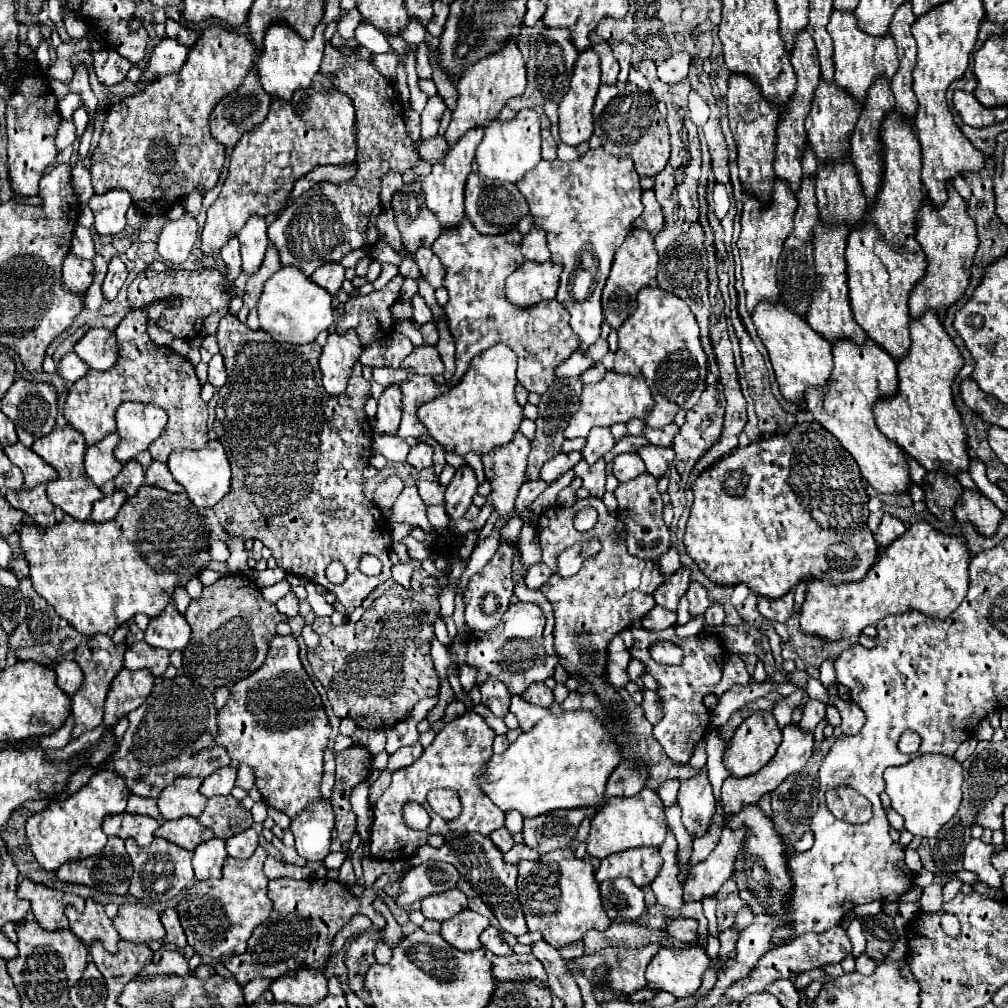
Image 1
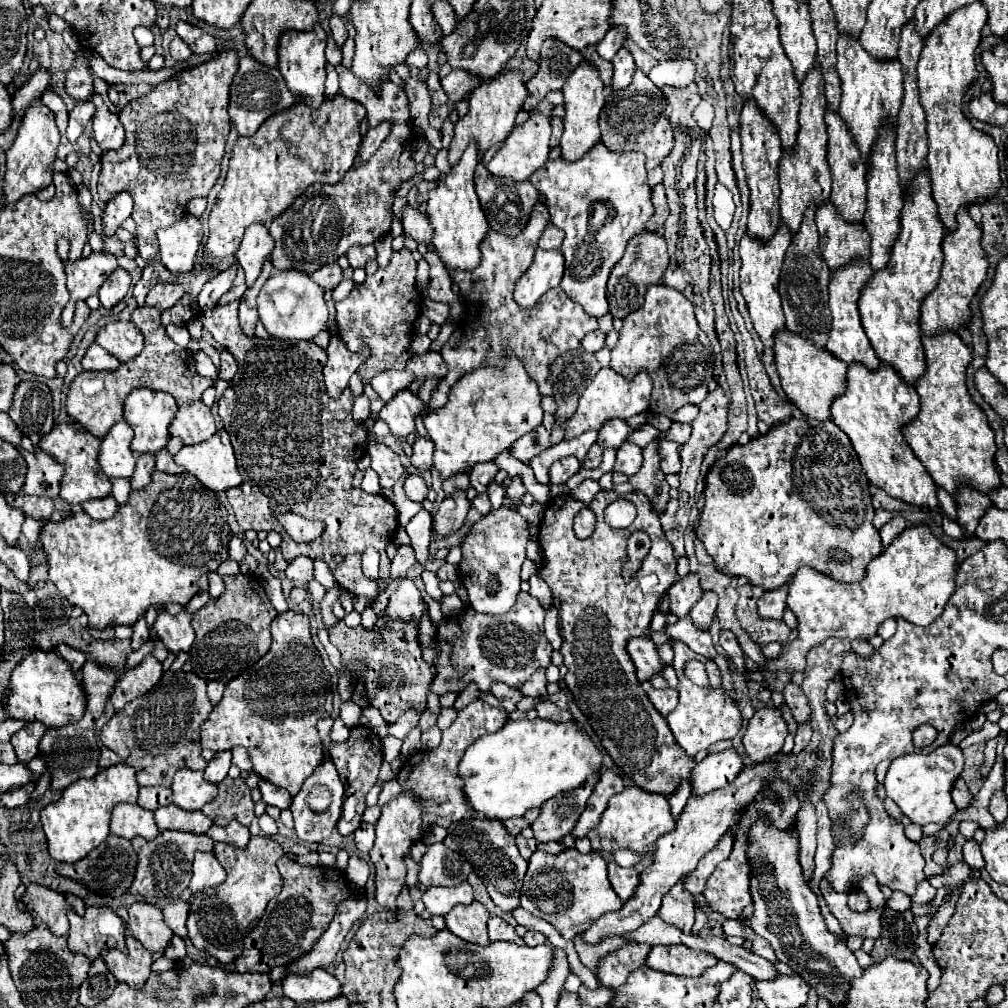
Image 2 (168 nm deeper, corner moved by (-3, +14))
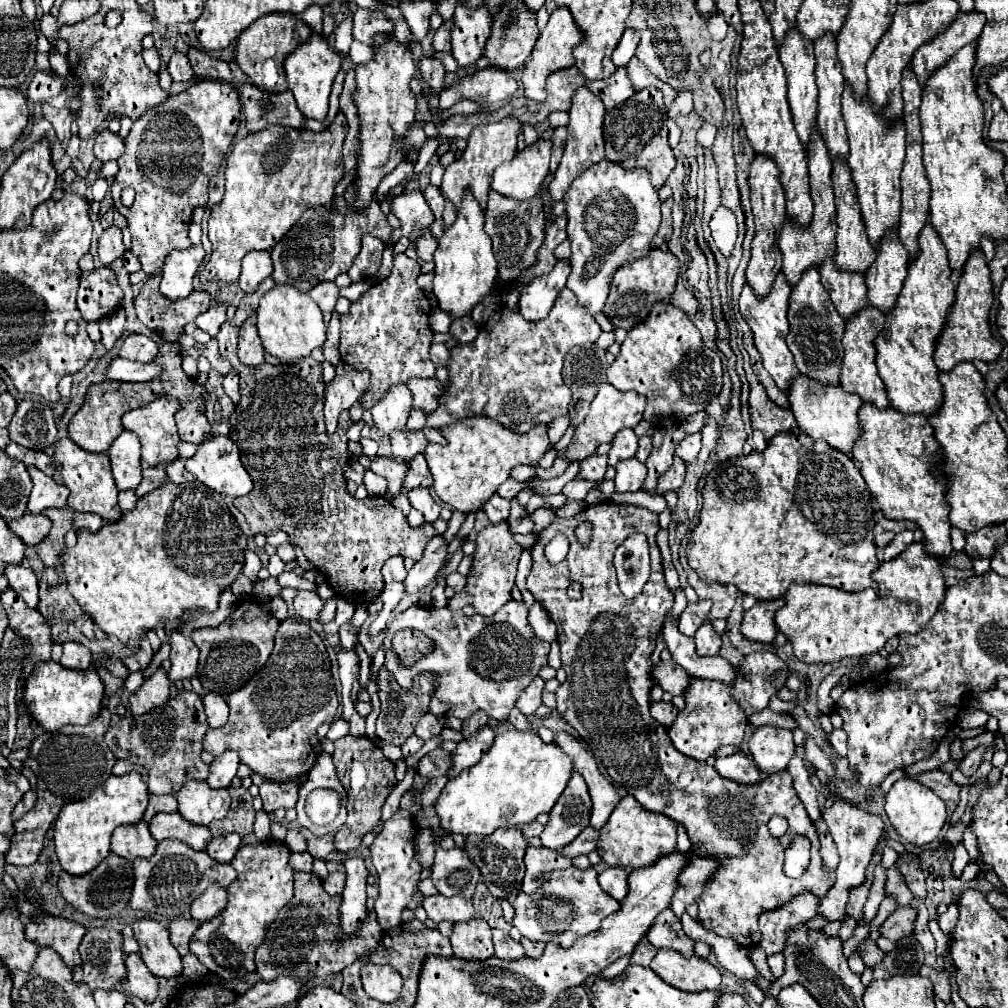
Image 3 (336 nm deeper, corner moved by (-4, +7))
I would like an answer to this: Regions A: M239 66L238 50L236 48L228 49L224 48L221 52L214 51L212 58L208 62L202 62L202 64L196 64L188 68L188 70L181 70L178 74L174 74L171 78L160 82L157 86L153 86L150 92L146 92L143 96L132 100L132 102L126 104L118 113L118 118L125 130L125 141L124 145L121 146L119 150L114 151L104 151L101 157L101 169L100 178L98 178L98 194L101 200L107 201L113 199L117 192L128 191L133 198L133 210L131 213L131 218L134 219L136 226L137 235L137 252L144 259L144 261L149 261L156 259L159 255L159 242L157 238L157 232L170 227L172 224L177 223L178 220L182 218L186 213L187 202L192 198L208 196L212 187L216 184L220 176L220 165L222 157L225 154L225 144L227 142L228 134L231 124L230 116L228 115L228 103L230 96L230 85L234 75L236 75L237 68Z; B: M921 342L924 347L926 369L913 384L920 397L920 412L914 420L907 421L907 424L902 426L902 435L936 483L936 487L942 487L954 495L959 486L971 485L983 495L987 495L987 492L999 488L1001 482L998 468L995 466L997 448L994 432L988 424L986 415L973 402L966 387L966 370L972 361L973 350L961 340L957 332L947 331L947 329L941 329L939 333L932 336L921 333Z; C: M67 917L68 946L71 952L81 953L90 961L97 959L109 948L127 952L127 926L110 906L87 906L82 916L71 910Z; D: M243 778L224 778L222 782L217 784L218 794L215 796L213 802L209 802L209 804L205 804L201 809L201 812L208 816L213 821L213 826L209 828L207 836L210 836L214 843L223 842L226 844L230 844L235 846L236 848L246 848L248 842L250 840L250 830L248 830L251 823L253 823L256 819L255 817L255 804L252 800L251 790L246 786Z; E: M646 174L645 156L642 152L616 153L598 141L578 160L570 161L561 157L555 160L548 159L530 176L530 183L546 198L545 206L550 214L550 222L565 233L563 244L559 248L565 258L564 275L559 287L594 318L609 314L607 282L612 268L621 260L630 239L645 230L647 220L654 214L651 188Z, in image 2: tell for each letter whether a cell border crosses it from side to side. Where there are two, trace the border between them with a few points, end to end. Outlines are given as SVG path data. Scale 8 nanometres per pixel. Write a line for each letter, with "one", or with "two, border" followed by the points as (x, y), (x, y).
A: one
B: one
C: one
D: two, border (213, 824), (225, 825), (236, 821), (247, 827)
E: one

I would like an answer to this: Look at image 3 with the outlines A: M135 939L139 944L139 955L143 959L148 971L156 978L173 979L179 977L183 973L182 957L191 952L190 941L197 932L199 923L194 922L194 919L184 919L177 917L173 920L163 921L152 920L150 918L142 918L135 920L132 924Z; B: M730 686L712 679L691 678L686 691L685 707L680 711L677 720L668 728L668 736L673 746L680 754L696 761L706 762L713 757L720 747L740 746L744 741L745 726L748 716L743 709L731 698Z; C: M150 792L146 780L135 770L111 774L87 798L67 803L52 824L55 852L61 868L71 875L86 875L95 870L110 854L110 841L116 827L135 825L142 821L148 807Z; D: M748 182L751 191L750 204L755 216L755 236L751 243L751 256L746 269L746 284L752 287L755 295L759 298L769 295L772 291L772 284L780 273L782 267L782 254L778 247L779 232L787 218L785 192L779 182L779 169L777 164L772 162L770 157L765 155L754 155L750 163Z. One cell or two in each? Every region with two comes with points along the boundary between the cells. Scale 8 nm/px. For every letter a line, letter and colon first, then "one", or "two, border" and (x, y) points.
A: two, border (166, 922), (170, 942), (181, 957)
B: one
C: one
D: one

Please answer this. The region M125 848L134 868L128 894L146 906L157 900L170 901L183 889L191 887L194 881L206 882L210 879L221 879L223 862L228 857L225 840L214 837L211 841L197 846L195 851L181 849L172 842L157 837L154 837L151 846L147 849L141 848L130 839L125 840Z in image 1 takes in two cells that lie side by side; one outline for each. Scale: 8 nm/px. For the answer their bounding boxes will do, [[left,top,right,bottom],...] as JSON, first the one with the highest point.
[[125,837,194,906],[192,838,227,882]]

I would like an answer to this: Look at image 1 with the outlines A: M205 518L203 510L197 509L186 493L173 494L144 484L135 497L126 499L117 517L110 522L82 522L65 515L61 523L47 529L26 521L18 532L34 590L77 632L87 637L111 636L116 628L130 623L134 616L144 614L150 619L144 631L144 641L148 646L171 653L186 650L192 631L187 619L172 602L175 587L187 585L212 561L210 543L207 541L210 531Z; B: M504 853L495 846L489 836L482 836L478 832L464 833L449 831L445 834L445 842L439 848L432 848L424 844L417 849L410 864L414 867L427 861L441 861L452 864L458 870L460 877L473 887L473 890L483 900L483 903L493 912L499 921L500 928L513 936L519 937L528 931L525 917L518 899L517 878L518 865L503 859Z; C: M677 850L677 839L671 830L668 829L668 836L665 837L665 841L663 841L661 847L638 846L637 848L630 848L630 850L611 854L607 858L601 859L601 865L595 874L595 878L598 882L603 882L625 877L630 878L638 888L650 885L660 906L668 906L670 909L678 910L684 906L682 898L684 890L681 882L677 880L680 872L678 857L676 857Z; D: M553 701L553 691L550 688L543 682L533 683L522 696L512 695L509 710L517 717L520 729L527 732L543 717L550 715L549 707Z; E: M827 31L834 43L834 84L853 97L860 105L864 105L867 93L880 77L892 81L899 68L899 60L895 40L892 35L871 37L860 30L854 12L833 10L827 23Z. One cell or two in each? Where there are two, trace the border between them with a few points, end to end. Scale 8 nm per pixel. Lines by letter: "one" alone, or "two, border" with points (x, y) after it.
A: two, border (171, 600), (160, 613), (150, 619)
B: one
C: two, border (658, 847), (661, 866), (650, 884)
D: two, border (522, 696), (525, 701), (548, 708)
E: one

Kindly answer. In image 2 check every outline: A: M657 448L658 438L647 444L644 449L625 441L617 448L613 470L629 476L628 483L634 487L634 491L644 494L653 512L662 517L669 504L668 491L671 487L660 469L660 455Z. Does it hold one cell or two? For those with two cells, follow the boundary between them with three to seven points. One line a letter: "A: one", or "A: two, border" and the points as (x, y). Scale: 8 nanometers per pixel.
A: two, border (643, 449), (641, 465), (629, 477)

